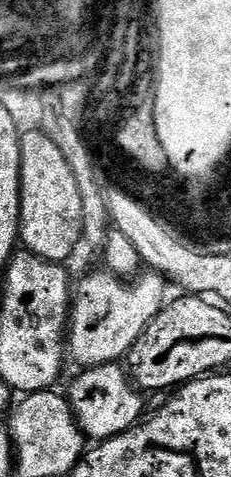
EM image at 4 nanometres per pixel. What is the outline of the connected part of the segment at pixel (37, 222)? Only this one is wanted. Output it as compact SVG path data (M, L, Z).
M41 128L22 135L21 176L19 177L19 237L22 245L46 262L66 263L74 255L77 240L83 235L81 195L74 180L73 170L50 136Z

